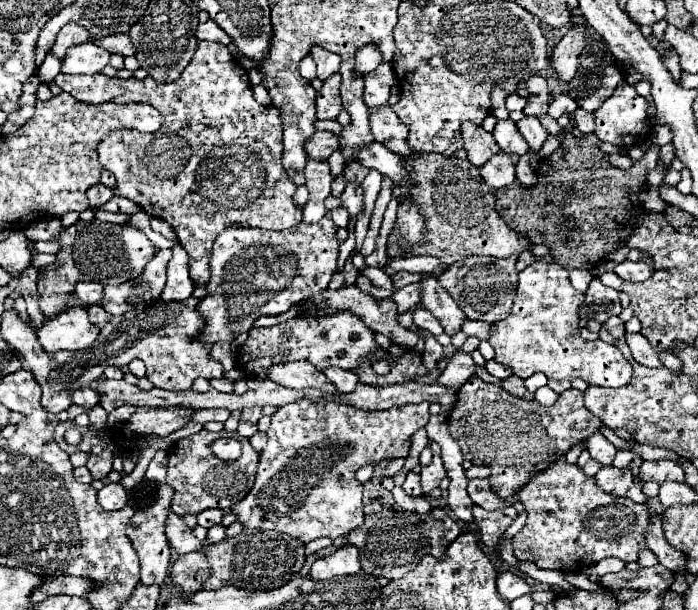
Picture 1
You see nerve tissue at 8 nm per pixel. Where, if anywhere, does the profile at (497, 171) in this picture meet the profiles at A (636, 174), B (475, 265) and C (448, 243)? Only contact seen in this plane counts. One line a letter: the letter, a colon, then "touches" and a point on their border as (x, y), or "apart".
A: touches (506, 186)
B: apart
C: touches (486, 180)

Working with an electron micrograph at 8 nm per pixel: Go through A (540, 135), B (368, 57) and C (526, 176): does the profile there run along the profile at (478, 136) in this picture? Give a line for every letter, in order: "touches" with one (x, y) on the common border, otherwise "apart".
A: apart
B: apart
C: apart

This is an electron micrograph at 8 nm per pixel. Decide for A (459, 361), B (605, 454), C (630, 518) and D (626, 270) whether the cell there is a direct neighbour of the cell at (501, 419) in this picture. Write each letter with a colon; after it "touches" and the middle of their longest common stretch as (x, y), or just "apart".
A: touches (466, 382)
B: touches (589, 435)
C: touches (537, 474)
D: apart

